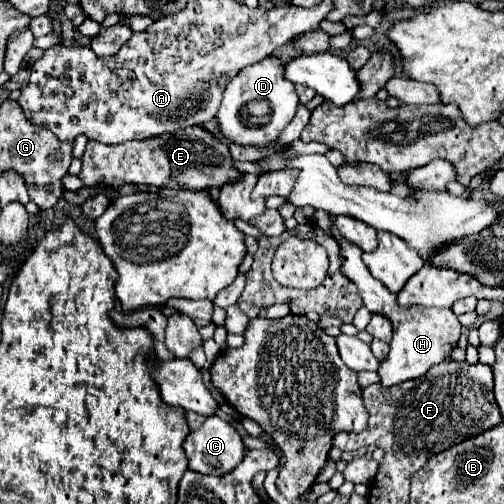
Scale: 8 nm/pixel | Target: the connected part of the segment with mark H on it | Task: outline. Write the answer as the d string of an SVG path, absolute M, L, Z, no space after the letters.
M333 226L333 236L341 246L341 256L343 256L343 274L353 280L359 288L359 294L363 298L363 306L369 312L377 312L381 316L387 316L393 324L393 340L391 340L391 350L389 356L381 362L379 366L379 376L383 386L395 386L405 380L421 378L431 366L441 364L443 360L449 358L451 350L457 346L459 336L461 336L461 324L459 318L455 316L453 310L449 308L425 308L425 306L409 306L401 308L397 304L397 296L391 294L383 282L373 278L367 270L367 266L361 260L361 248L345 242L345 238L339 236L339 232Z

